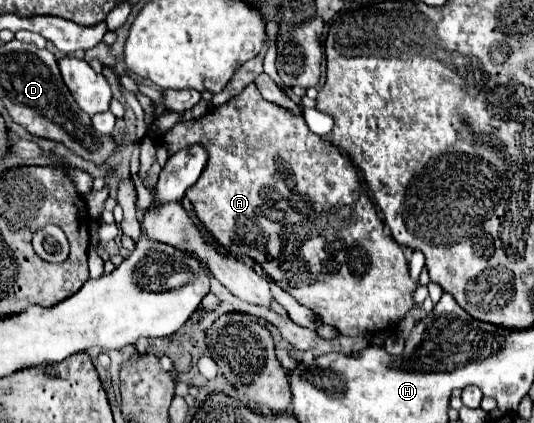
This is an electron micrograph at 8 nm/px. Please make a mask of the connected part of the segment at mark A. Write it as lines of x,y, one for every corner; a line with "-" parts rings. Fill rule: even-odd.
250,84
238,96
234,96
232,100
228,100
222,106
212,108
202,118
198,118
198,120
180,120
174,128
170,128
170,130
166,130
162,134
162,140
168,146
168,156
174,156
176,152
180,152
184,148
190,148
190,144
202,144
204,150
208,152
208,164
206,164
206,168
202,172
202,178
198,178
198,182
194,184
194,188
190,188
186,192
186,196
190,198
190,202
194,206
196,218
202,222
202,226
206,228
206,232
214,238
214,244
220,250
224,250
228,256
246,258
250,262
260,264
266,276
270,276
282,290
286,290
290,296
294,296
300,304
312,308
320,316
320,320
324,324
334,326
344,336
358,336
360,332
396,330
398,322
414,306
410,294
418,286
418,282
408,276
408,264
406,264
406,258
402,254
400,244
396,244
390,236
384,234
382,218
378,216
376,206
372,204
370,196
362,190
360,178
358,178
358,170
354,168
354,164
350,162
350,158
344,156
336,146
328,144
326,140
322,140
320,136
316,136
314,132
310,132
310,128
306,126
302,114
292,114
290,110
284,110
284,108
280,108
280,106
264,100
260,96
258,88
254,84

